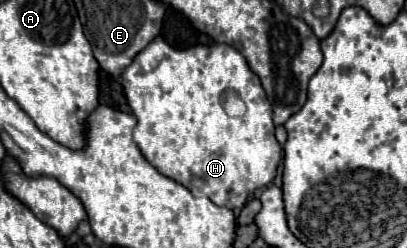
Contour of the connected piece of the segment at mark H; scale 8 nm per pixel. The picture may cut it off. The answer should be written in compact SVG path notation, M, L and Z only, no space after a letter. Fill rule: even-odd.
M158 35L122 71L122 87L126 101L138 119L134 141L142 155L162 175L188 187L196 197L208 197L216 205L240 209L256 189L272 183L282 157L282 147L274 137L272 105L266 99L258 75L232 45L212 43L176 49ZM232 101L242 101L244 111L228 111L226 103L232 105Z

